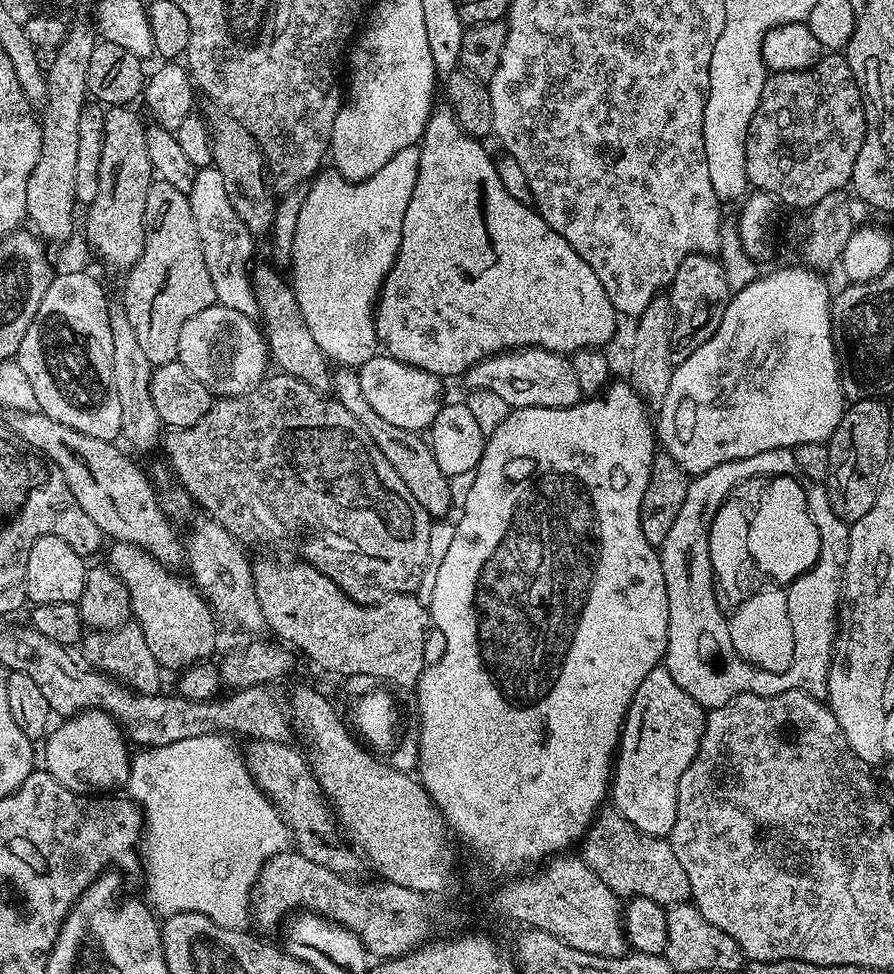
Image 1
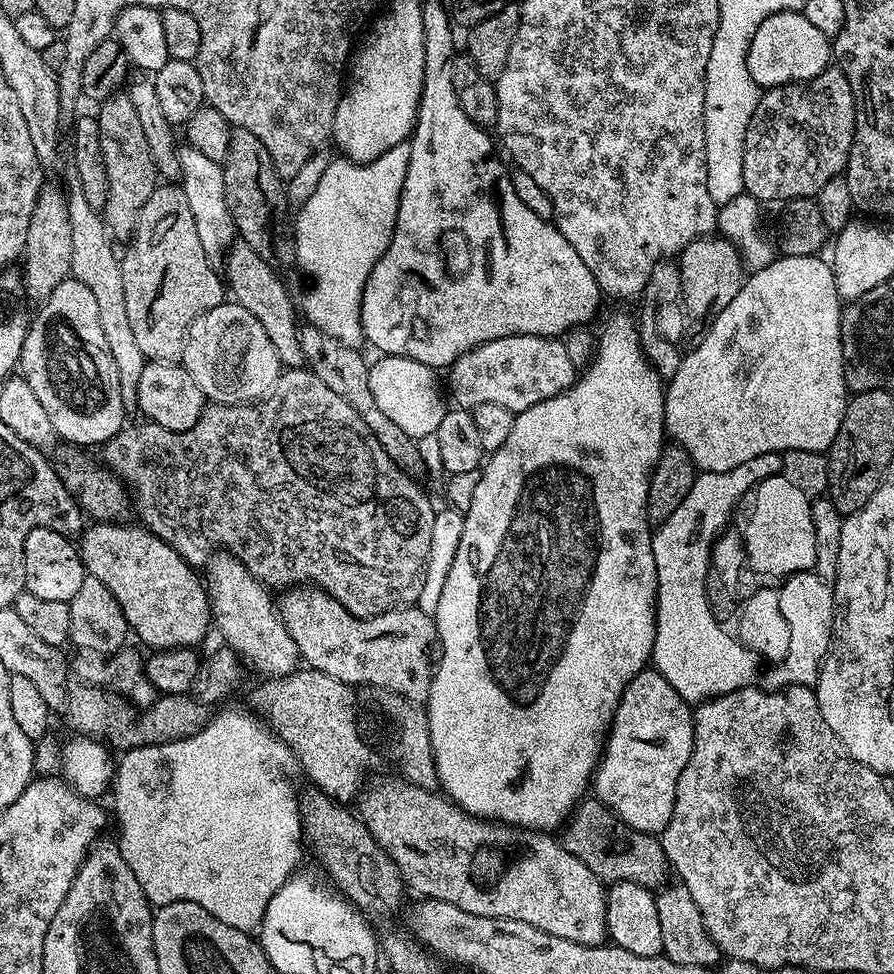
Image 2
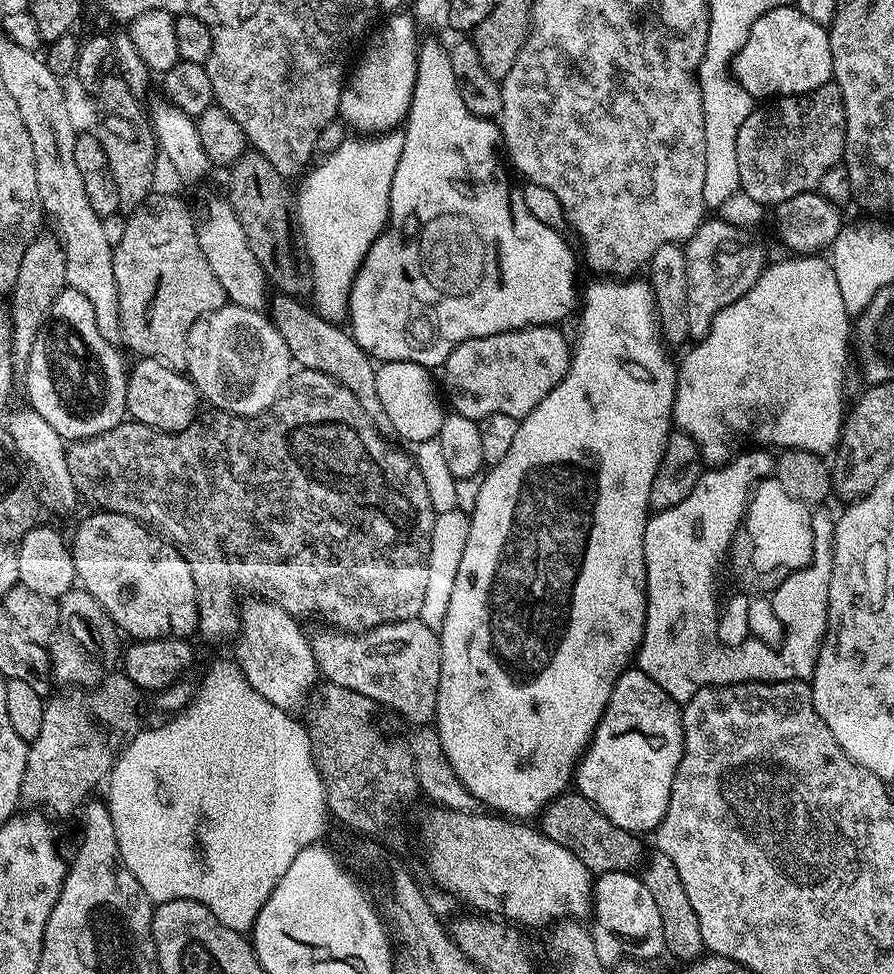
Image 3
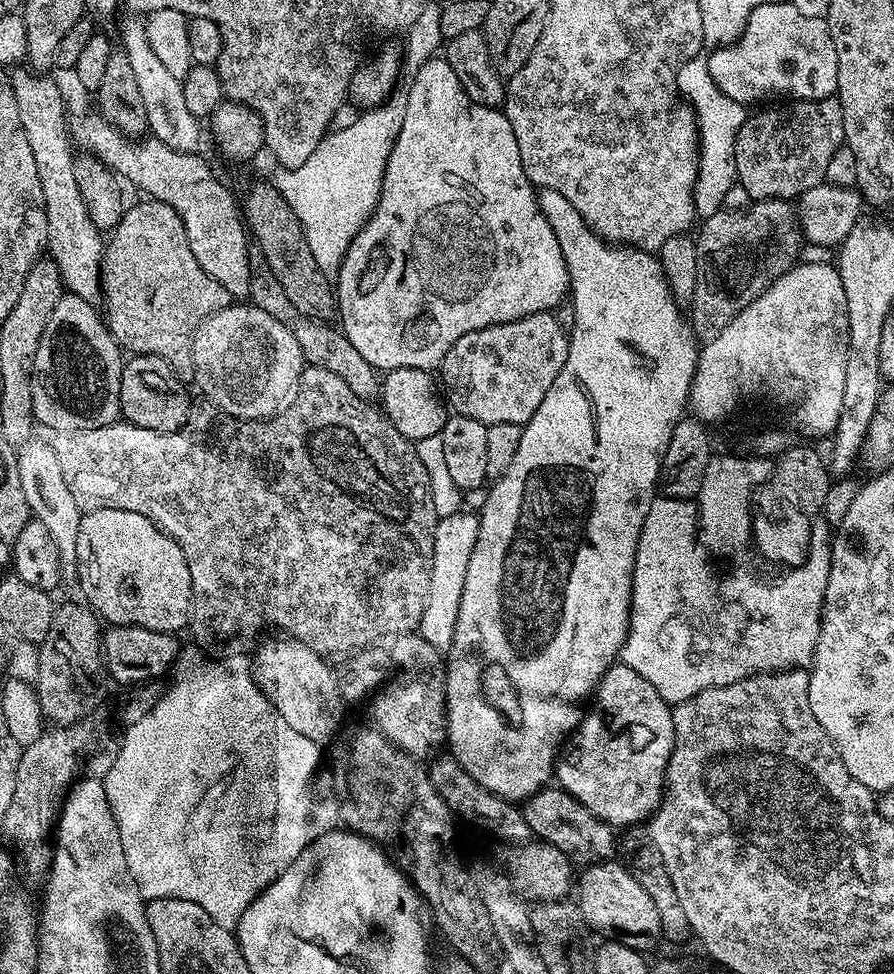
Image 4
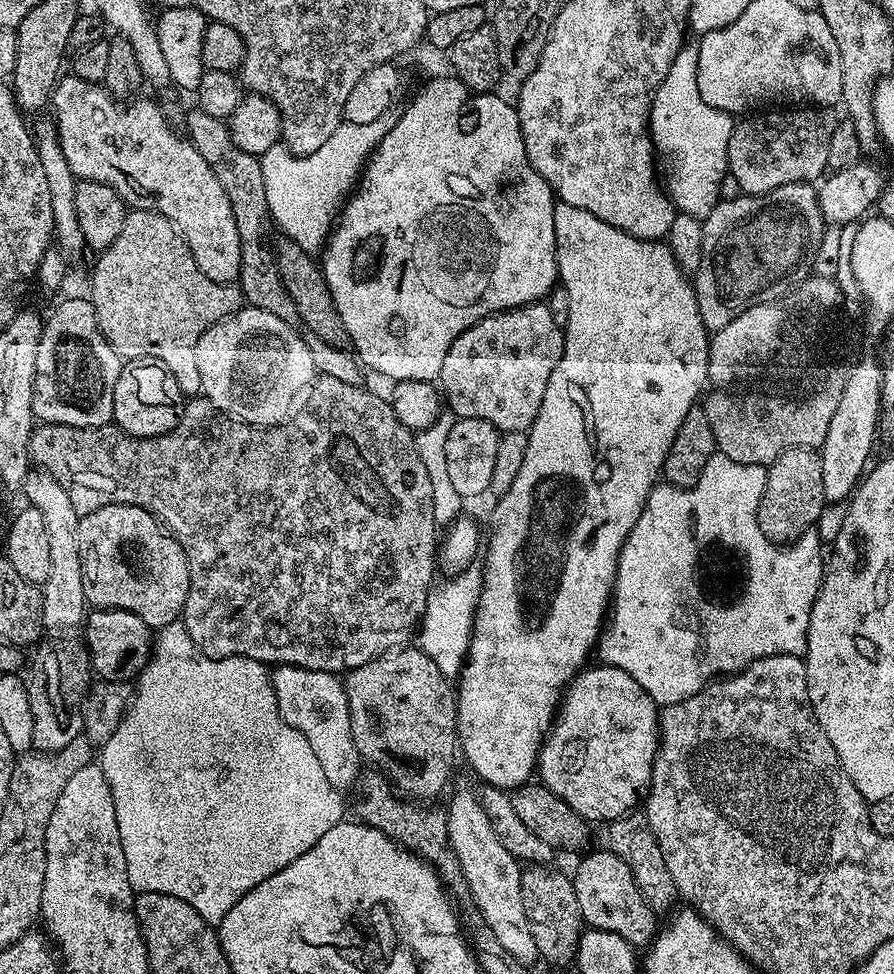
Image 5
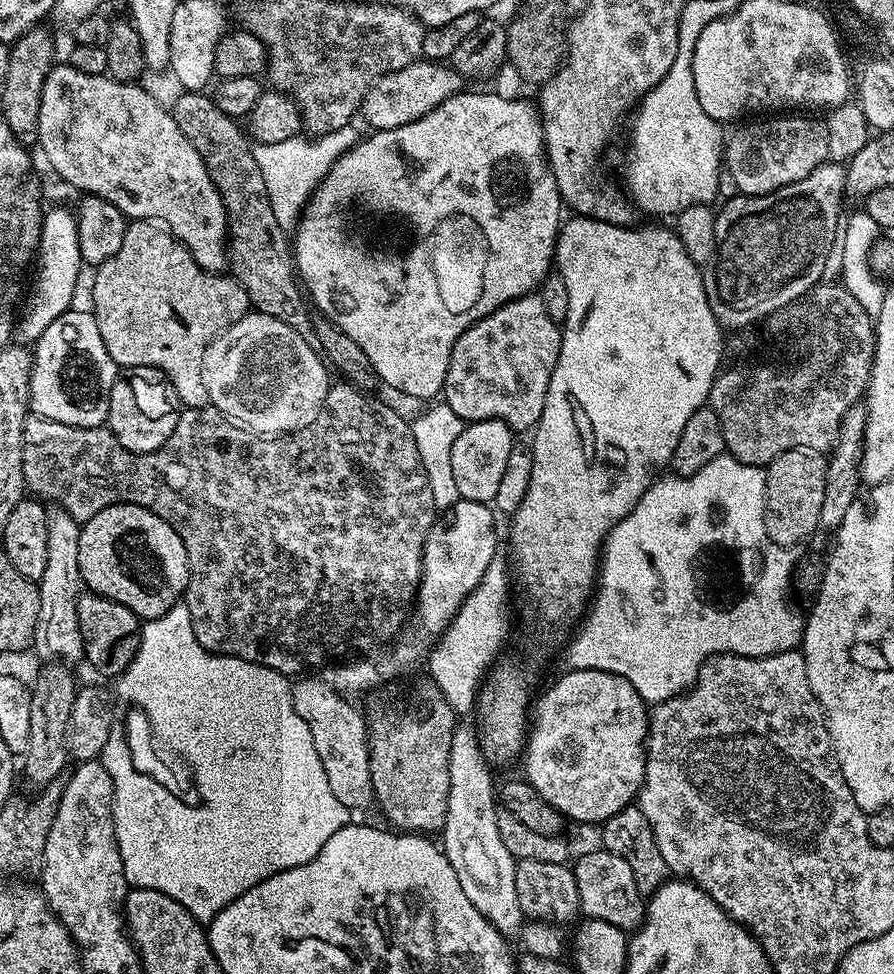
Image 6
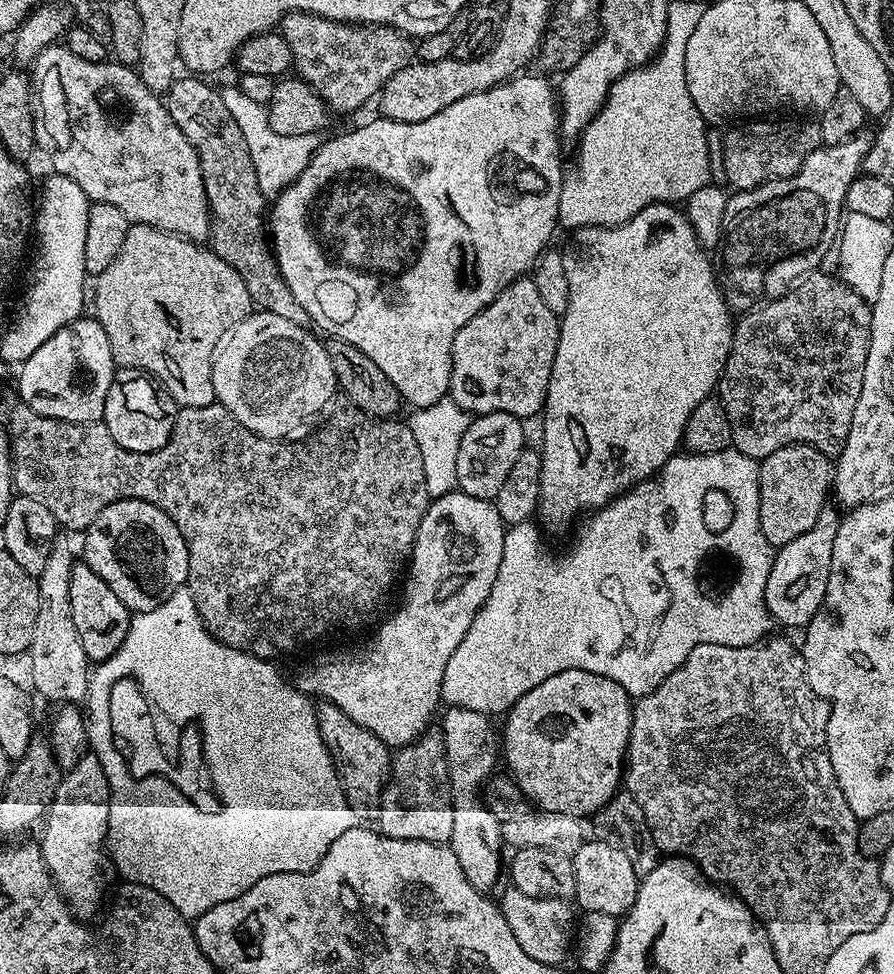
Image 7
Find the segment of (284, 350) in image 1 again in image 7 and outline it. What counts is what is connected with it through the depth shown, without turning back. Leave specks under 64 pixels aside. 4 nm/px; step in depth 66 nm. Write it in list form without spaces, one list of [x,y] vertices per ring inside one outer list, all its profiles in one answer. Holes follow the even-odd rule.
[[[53,43],[41,50],[36,59],[32,61],[30,76],[34,81],[36,146],[41,153],[44,151],[48,155],[53,173],[78,182],[78,186],[82,186],[82,190],[88,195],[89,201],[110,202],[110,206],[118,206],[118,210],[122,210],[122,214],[126,214],[126,218],[132,224],[149,224],[155,228],[161,228],[163,232],[172,232],[175,236],[184,237],[185,240],[193,240],[198,245],[203,245],[209,239],[212,231],[212,214],[208,211],[206,186],[202,182],[202,170],[198,162],[196,148],[190,146],[186,134],[182,134],[182,130],[178,130],[178,122],[174,122],[174,118],[170,118],[167,103],[144,85],[139,71],[135,67],[108,60],[86,62],[86,58],[78,58],[78,54],[70,54],[67,46]]]

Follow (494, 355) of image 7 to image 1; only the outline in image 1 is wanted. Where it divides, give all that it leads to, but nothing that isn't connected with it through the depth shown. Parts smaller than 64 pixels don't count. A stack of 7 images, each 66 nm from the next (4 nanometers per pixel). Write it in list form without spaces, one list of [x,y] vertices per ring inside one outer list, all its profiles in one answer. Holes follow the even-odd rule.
[[[525,346],[511,352],[499,352],[497,356],[487,356],[472,365],[467,372],[463,373],[462,380],[465,380],[472,390],[490,390],[502,398],[502,402],[508,404],[509,409],[513,408],[569,408],[579,404],[582,395],[578,386],[577,375],[574,366],[567,355],[559,352],[551,352],[545,348]]]

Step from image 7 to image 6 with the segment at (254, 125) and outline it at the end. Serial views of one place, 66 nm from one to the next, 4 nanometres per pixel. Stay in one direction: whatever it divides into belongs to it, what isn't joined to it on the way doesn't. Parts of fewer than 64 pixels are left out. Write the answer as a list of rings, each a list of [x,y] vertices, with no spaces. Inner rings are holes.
[[[339,128],[315,138],[295,136],[286,142],[257,143],[253,147],[252,153],[262,170],[262,182],[266,182],[266,194],[270,194],[270,206],[274,206],[278,226],[292,230],[300,223],[301,215],[316,187],[324,180],[324,175],[343,152],[349,152],[356,145],[358,133],[354,128]]]

